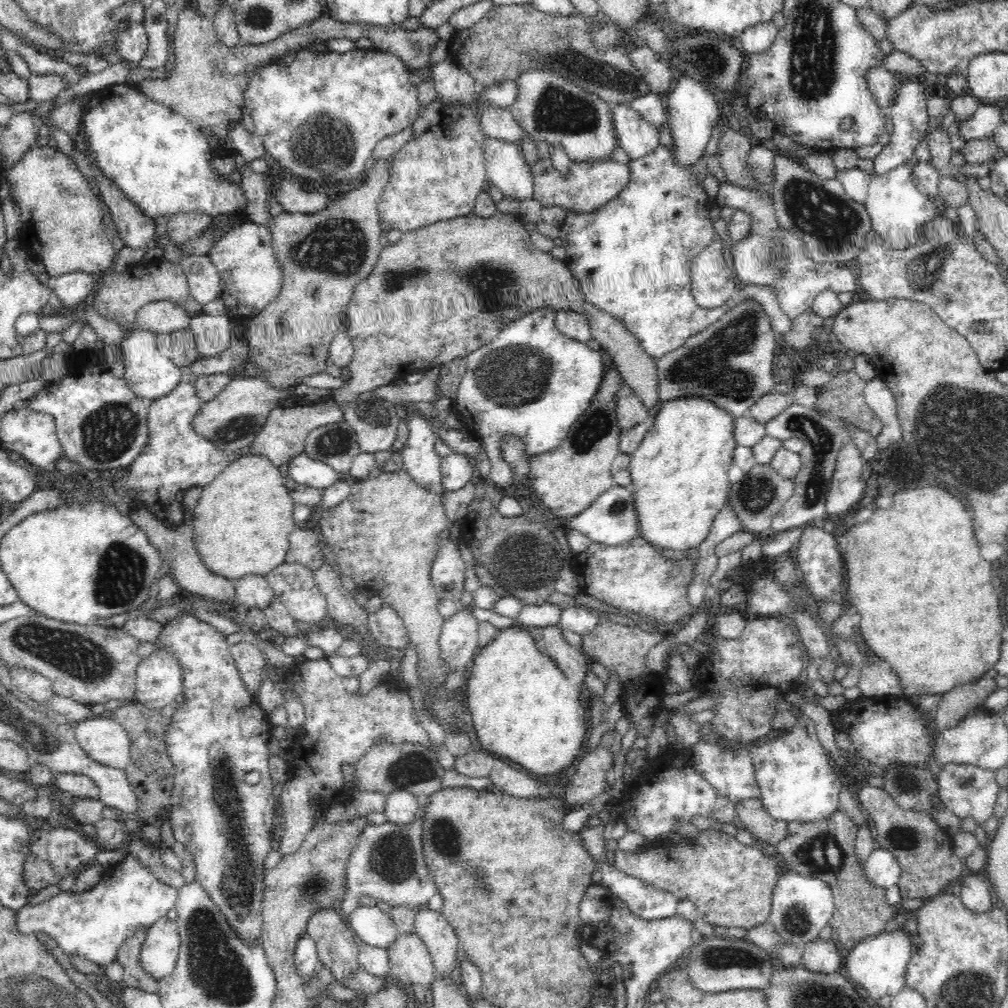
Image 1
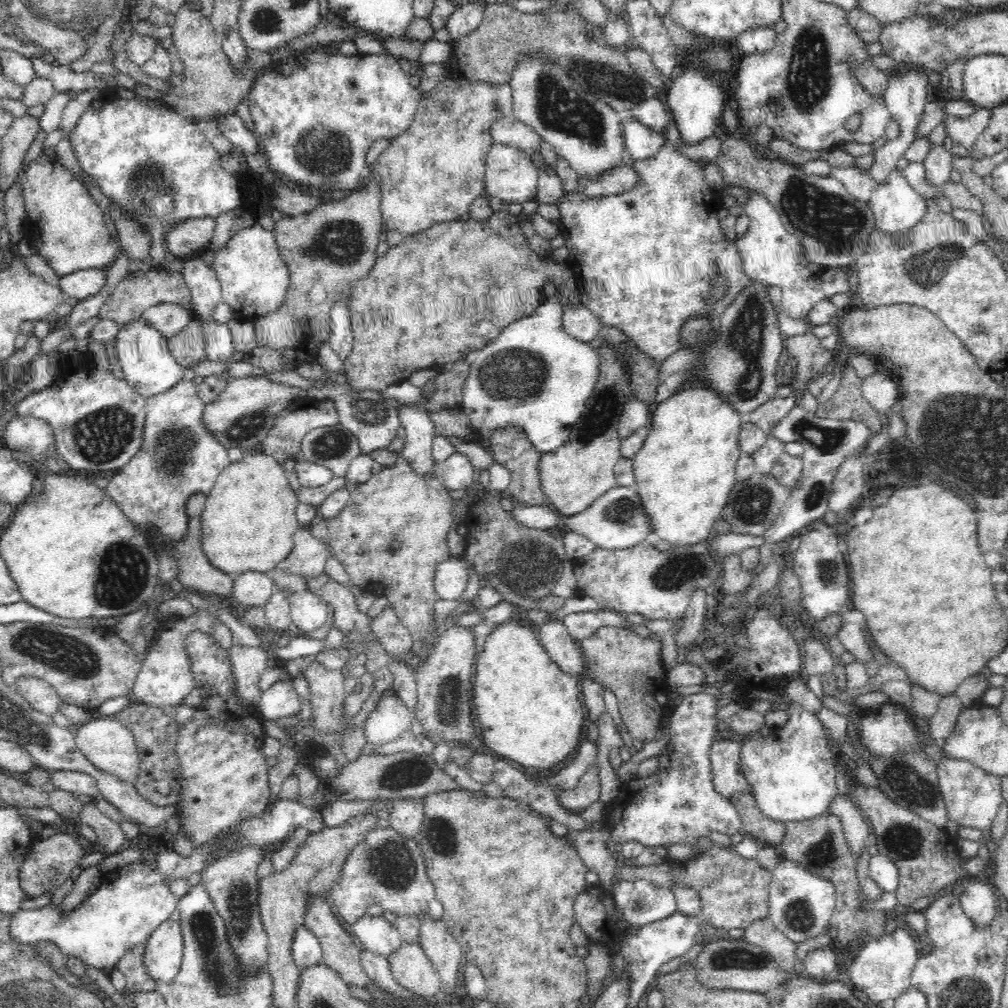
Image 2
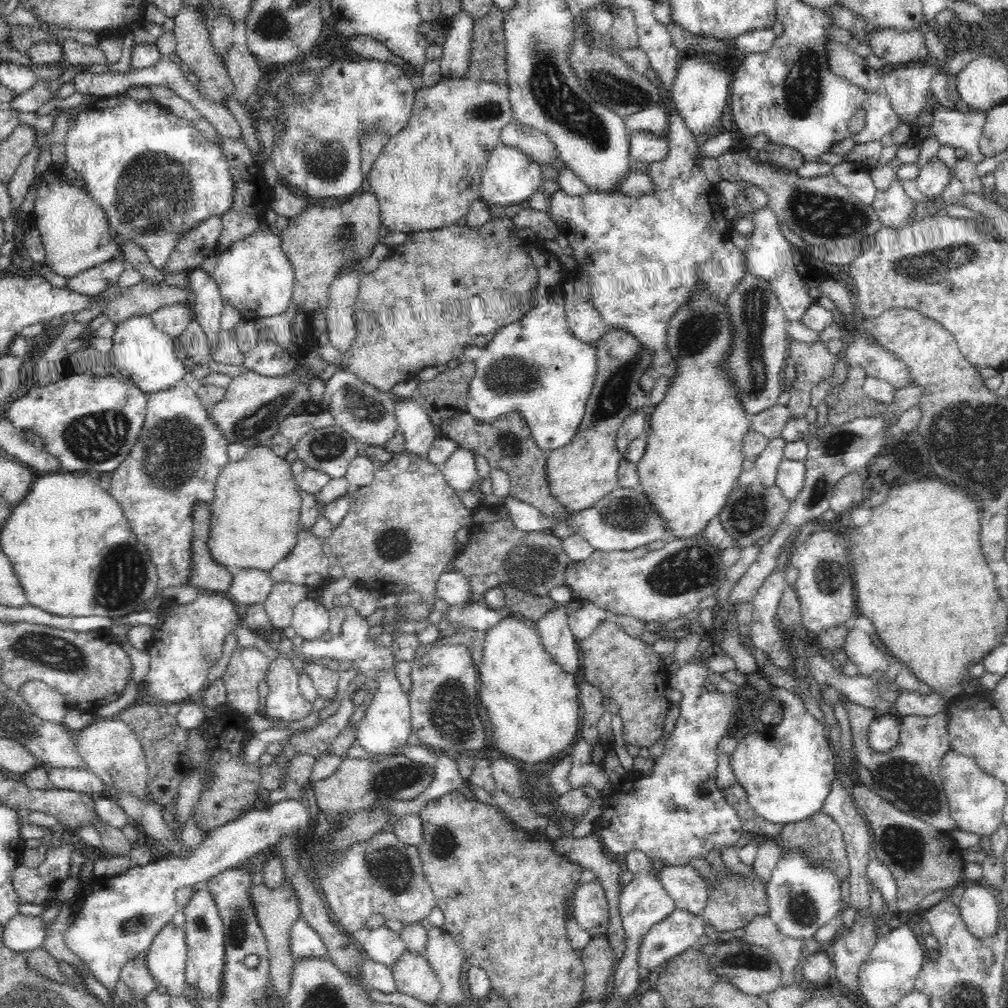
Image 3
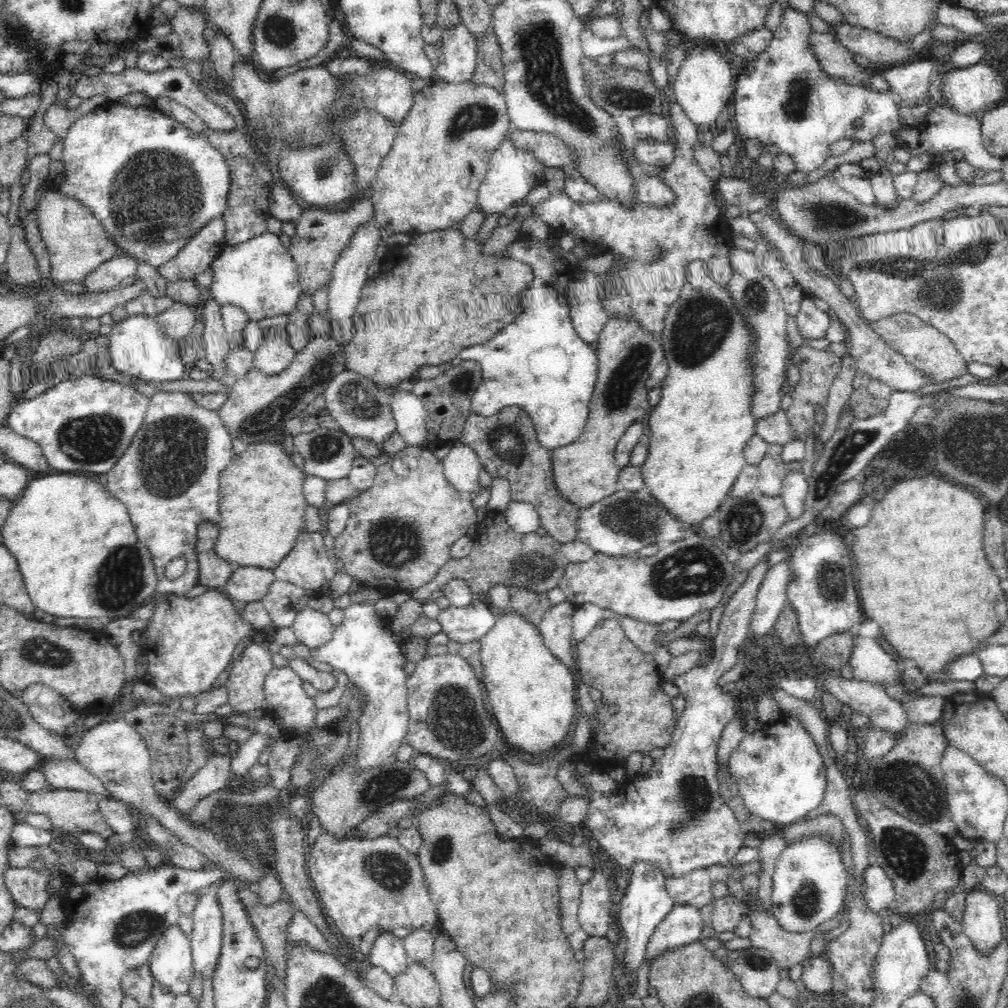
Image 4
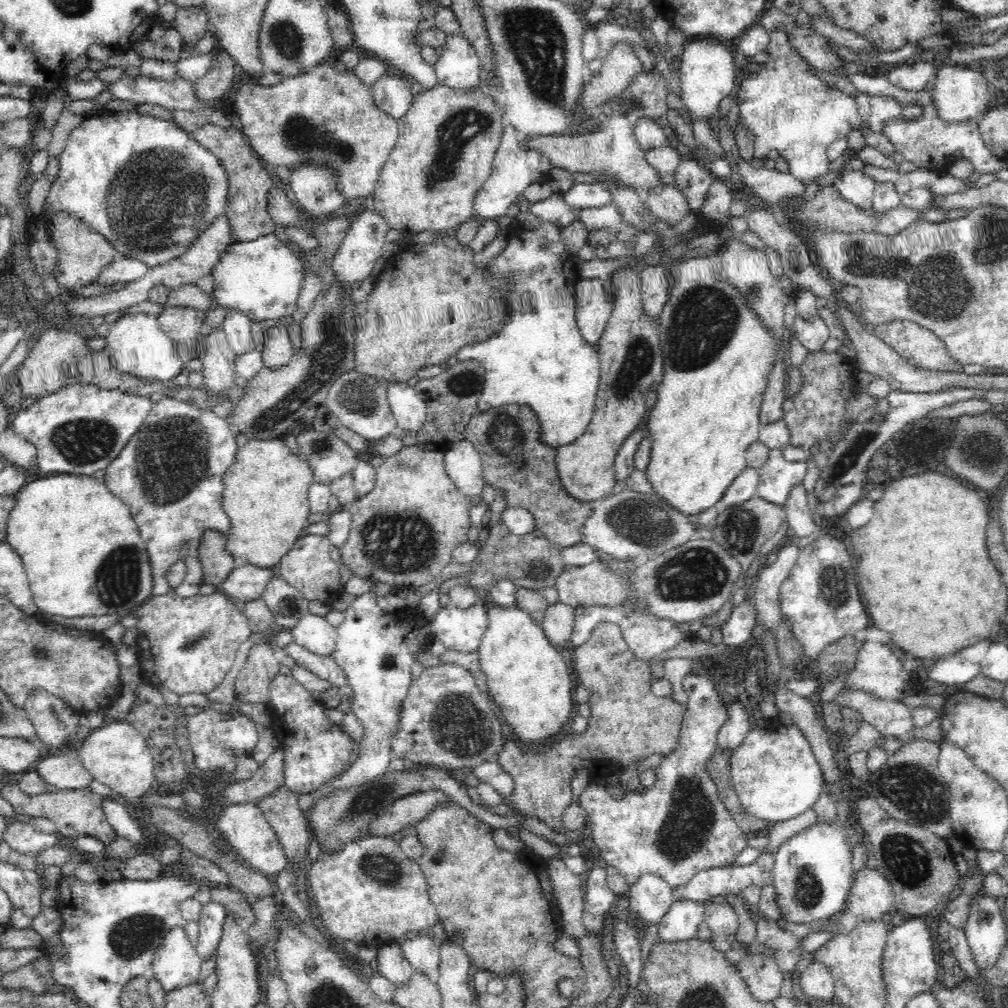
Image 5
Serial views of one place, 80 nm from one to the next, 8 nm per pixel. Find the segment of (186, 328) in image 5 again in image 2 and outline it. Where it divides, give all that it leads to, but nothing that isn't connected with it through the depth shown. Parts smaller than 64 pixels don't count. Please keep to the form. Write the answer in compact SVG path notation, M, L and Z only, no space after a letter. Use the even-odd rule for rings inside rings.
M159 303L144 310L141 320L160 334L170 338L179 334L191 322L195 321L192 312L178 304Z

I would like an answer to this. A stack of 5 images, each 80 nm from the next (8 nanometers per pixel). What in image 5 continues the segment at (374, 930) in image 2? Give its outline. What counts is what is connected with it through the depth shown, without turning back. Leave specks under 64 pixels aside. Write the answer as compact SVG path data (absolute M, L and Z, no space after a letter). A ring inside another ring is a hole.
M396 940L378 945L376 958L381 975L396 987L406 984L415 974L415 968L403 957L401 945Z

